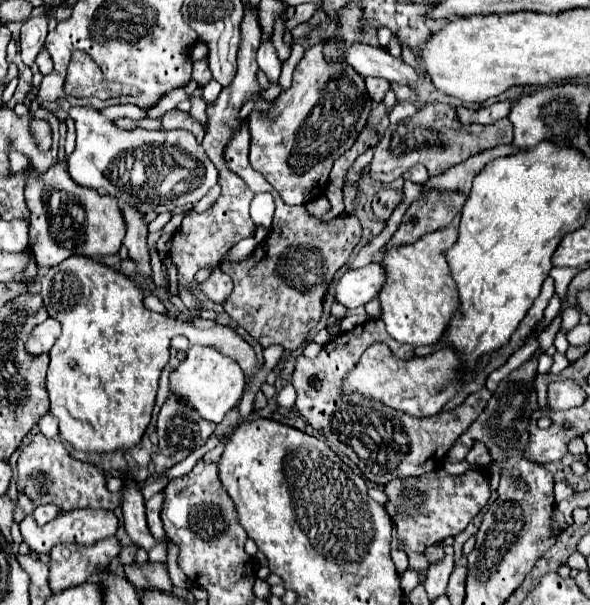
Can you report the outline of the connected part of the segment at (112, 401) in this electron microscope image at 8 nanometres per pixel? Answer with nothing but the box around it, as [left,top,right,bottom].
[40,257,258,455]

